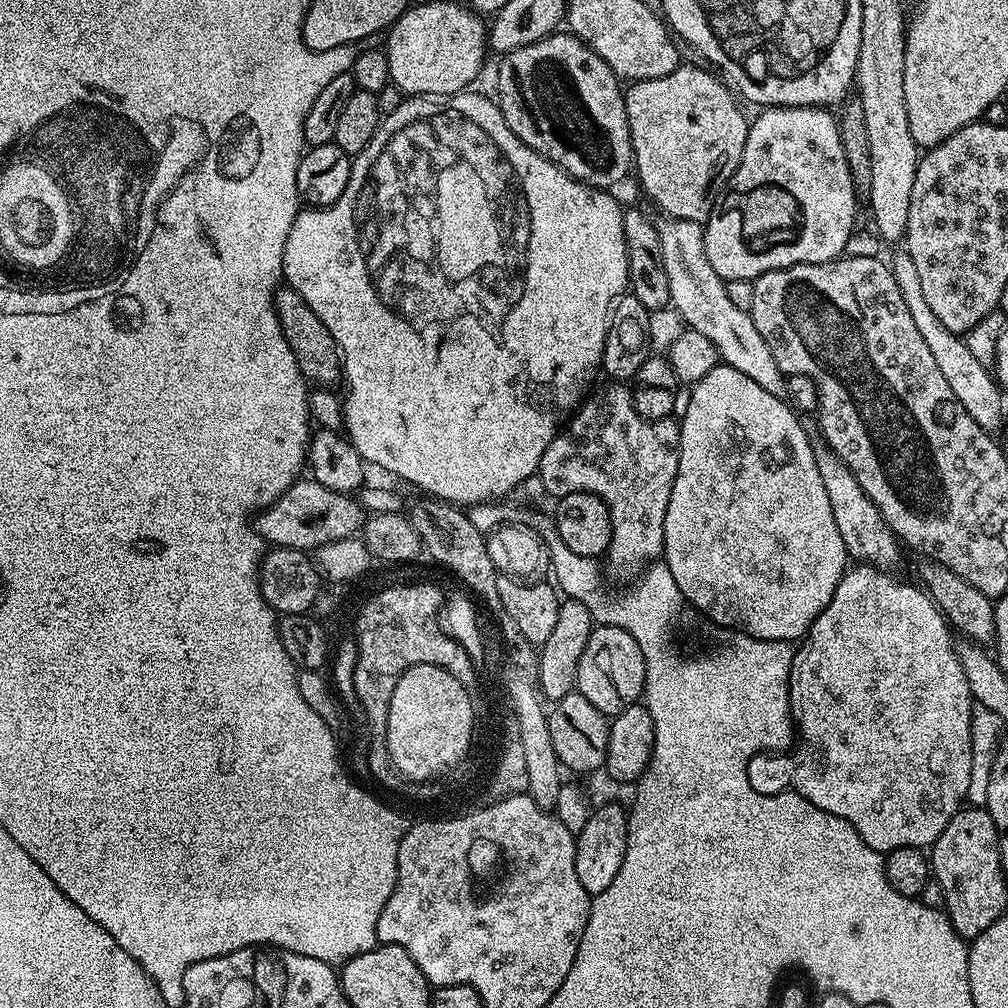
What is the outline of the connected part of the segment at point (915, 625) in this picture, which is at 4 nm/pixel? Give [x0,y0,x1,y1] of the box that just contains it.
[748,562,974,854]

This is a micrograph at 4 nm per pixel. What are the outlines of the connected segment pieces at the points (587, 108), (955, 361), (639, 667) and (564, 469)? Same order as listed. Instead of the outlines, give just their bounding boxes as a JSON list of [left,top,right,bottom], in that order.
[[494,30,634,190],[890,252,1002,432],[575,624,645,718],[538,382,680,578]]

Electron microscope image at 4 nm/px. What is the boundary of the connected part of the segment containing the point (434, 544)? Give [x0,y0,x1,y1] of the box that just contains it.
[408,498,519,628]

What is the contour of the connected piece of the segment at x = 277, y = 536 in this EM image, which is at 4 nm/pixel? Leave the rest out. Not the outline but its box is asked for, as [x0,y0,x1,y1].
[254,479,350,550]

